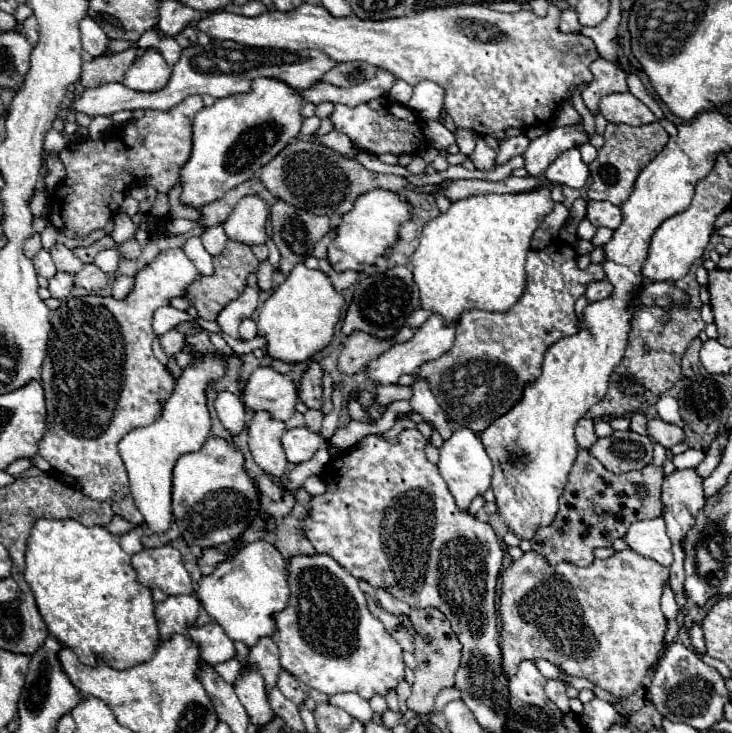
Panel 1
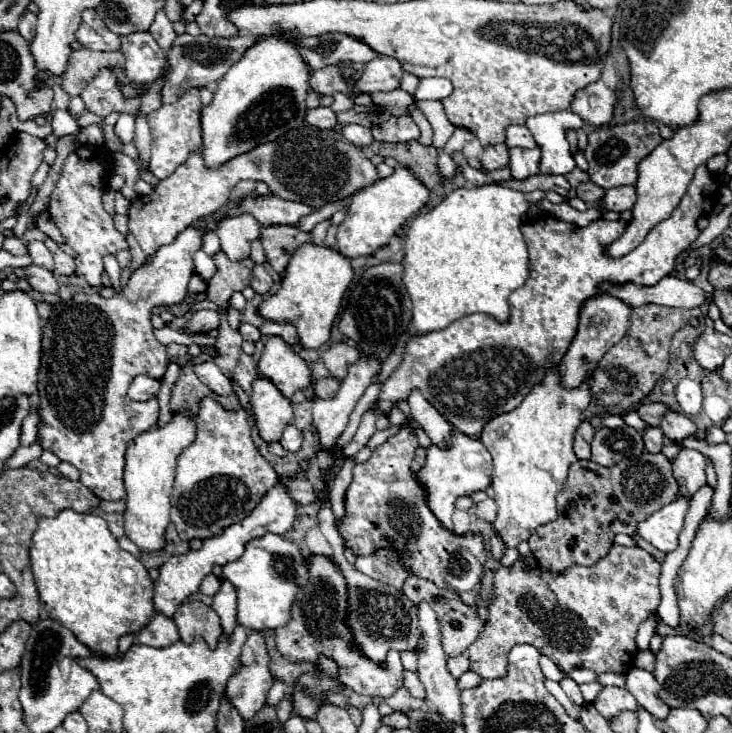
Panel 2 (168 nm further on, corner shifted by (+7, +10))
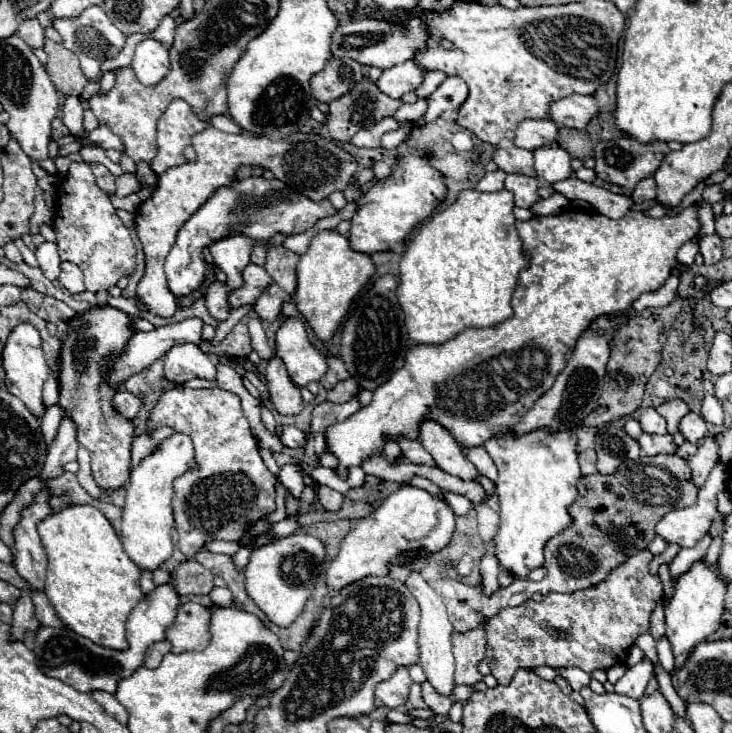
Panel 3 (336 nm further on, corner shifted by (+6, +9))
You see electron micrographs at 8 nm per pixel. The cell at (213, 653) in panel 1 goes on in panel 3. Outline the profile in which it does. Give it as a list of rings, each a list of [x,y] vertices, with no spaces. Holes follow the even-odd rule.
[[[183,603],[177,611],[173,627],[169,627],[167,639],[173,643],[173,653],[203,651],[209,645],[209,619],[211,611],[201,603]]]

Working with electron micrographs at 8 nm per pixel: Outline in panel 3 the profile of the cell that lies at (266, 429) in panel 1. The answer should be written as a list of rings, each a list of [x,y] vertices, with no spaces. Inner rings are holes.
[[[273,357],[265,371],[269,401],[273,403],[275,411],[281,415],[297,415],[303,409],[303,399],[299,389],[289,381],[285,365],[281,359]]]

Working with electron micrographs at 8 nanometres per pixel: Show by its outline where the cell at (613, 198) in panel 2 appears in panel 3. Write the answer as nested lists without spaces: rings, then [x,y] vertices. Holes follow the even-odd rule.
[[[653,177],[643,179],[641,183],[637,183],[637,187],[629,193],[629,197],[633,199],[633,203],[643,203],[643,201],[655,199],[655,183],[653,183]]]

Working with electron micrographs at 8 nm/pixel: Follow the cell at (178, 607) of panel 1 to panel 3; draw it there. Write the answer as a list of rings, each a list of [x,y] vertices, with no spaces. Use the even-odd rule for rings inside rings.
[[[165,639],[165,641],[159,641],[155,645],[151,645],[145,653],[145,665],[147,667],[157,667],[157,663],[163,659],[163,655],[167,655],[171,651],[171,643]]]

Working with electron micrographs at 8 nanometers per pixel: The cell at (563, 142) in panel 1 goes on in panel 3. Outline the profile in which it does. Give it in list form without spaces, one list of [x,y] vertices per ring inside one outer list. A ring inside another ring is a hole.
[[[507,175],[505,189],[509,189],[515,195],[517,207],[533,207],[533,203],[539,201],[539,197],[537,197],[537,177]]]

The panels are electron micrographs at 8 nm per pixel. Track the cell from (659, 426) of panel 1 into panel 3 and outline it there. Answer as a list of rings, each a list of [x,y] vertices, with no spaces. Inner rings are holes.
[[[687,413],[681,421],[679,421],[679,433],[691,441],[691,443],[697,443],[701,441],[703,437],[707,437],[707,427],[705,427],[705,421],[703,417],[695,415],[695,413]]]

